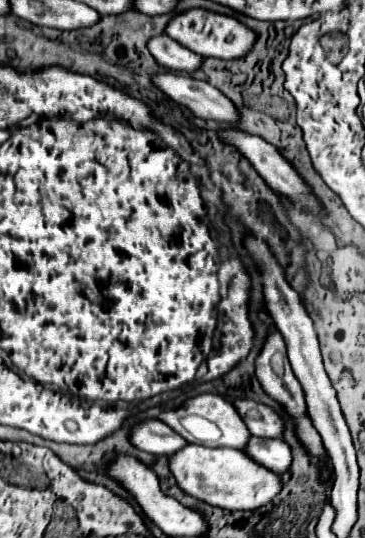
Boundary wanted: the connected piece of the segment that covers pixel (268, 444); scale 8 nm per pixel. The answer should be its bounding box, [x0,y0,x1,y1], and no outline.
[245,437,293,473]

